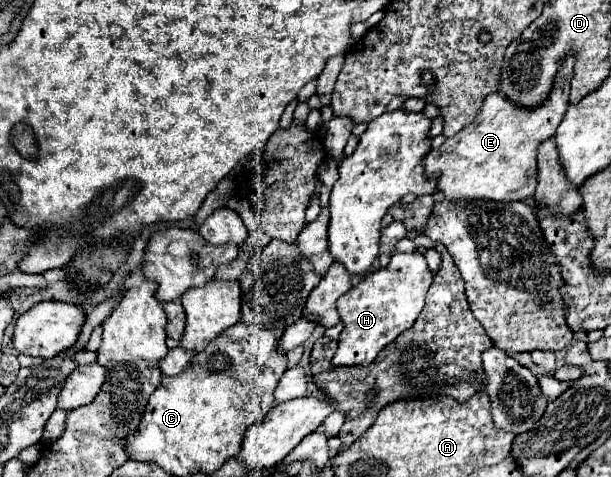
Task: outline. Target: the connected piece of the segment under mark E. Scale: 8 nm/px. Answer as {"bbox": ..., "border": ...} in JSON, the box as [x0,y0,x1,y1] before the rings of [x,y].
{"bbox":[423,58,573,202],"border":[[[567,58],[561,70],[555,76],[555,86],[539,108],[525,110],[519,106],[509,106],[501,94],[489,94],[489,98],[483,100],[481,110],[475,116],[475,122],[457,132],[453,138],[447,138],[439,148],[433,148],[423,158],[425,176],[437,176],[437,190],[445,194],[445,200],[457,202],[461,198],[465,200],[493,200],[493,202],[511,202],[511,200],[527,200],[533,196],[533,190],[537,186],[537,146],[553,136],[553,130],[557,128],[557,122],[565,116],[567,102],[569,102],[569,82],[573,74],[573,58]]]}

